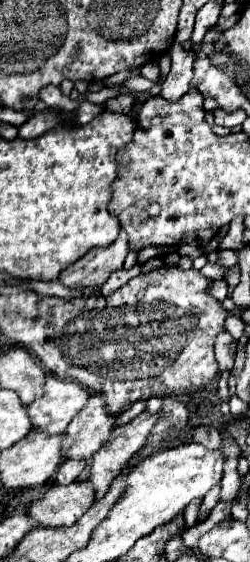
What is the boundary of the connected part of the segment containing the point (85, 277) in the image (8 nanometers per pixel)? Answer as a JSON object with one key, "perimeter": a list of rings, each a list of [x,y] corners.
{"perimeter":[[[121,231],[107,249],[91,249],[77,263],[65,267],[59,275],[59,281],[69,289],[99,289],[113,271],[123,267],[127,253],[127,235],[125,231]]]}

